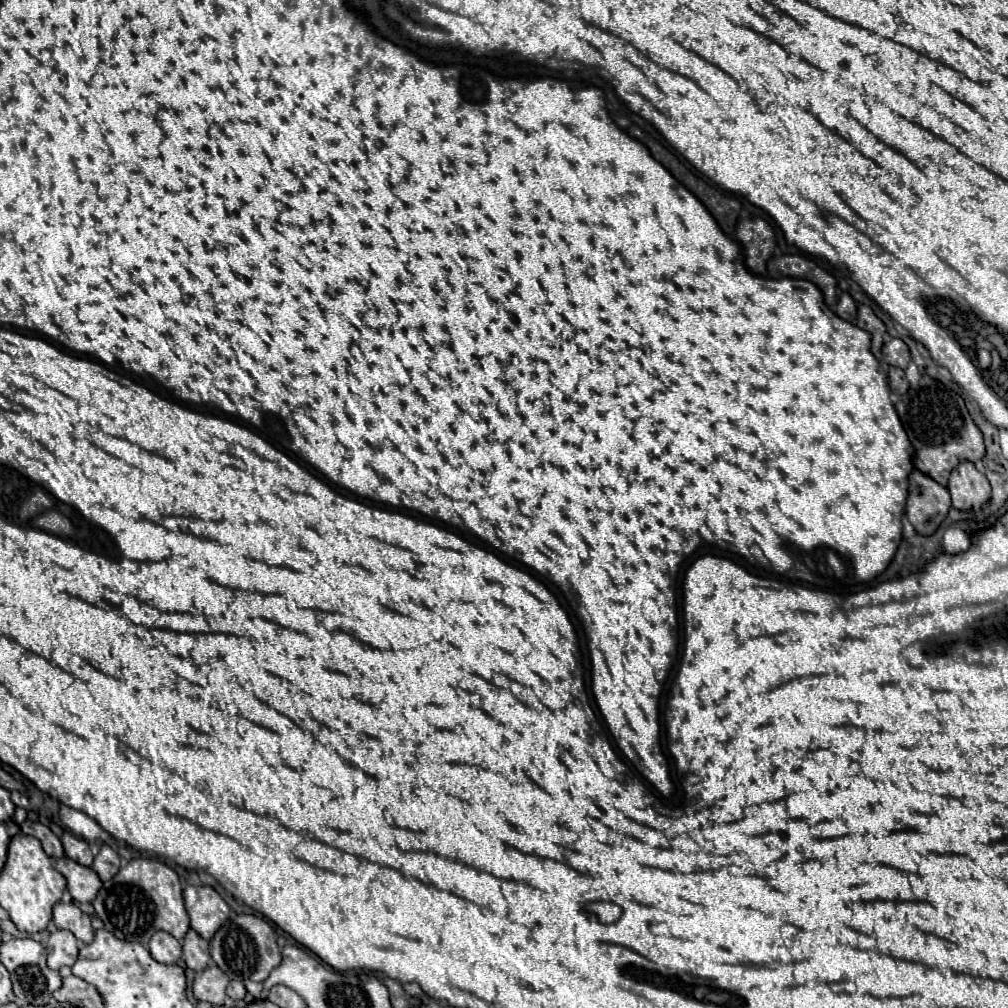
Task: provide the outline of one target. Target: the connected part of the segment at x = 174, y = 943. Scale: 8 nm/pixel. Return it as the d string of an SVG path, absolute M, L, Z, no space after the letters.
M159 931L151 937L149 951L151 951L155 961L165 963L165 965L173 965L181 959L181 943L165 931Z

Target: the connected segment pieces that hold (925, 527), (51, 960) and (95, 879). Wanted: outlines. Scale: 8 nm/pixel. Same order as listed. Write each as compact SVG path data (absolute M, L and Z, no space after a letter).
M919 471L909 475L907 519L919 535L931 537L947 517L949 509L951 497L945 487Z
M55 931L49 935L47 941L47 965L51 969L71 967L75 963L75 957L79 953L77 939L71 931Z
M61 857L55 861L55 869L67 879L67 889L77 903L91 903L101 889L99 875L85 865L79 865L77 861L71 861L69 857Z

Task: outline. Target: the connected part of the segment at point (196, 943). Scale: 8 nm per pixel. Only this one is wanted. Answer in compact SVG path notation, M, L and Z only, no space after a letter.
M189 931L183 939L183 961L187 963L187 967L199 973L209 965L209 959L209 943L201 939L195 931Z

